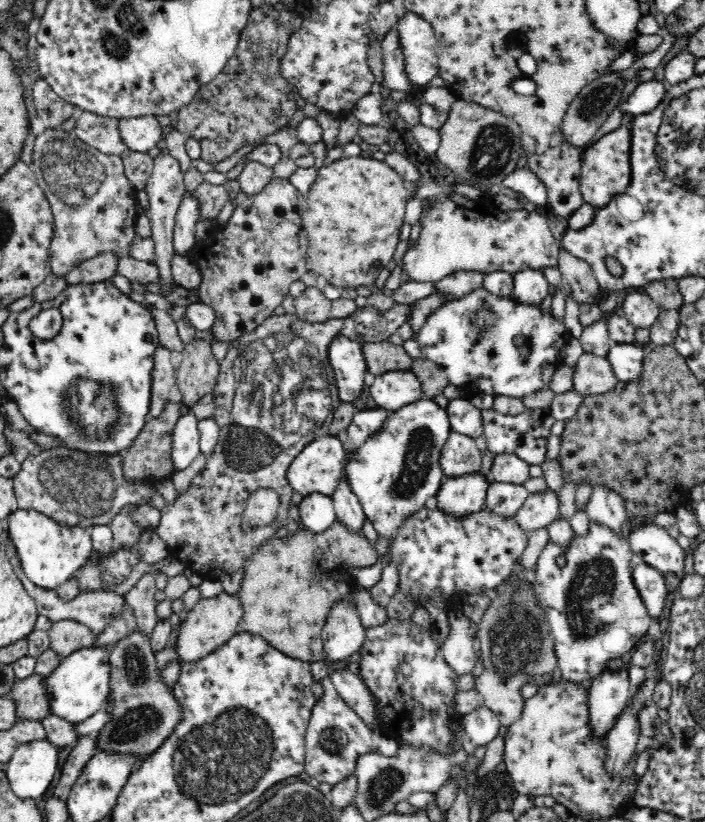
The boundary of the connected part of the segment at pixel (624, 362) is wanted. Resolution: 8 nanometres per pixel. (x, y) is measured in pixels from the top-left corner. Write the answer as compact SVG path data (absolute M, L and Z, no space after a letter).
M614 343L609 348L606 357L619 381L632 382L640 379L645 359L645 353L640 345Z

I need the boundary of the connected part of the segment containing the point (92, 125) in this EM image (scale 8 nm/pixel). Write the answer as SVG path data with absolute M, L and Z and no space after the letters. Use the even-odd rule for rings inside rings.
M76 112L74 132L78 139L96 147L107 155L128 154L129 148L122 142L119 133L119 119L98 116L92 112Z

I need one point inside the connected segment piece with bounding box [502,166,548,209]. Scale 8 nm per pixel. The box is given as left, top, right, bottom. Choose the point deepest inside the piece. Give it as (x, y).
(524, 181)

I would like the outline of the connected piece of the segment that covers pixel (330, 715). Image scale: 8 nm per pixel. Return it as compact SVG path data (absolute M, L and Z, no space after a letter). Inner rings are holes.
M330 673L321 680L323 694L312 707L311 719L304 736L305 770L308 776L324 784L334 786L352 776L359 756L378 752L384 756L394 756L398 750L398 741L381 731L374 731L358 716L354 709L348 707L344 699L336 692Z

